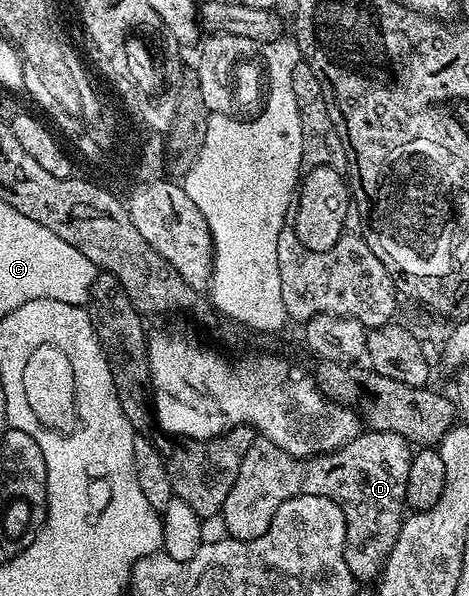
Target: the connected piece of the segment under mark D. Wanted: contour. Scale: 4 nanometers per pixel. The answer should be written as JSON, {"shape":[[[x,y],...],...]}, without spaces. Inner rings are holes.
{"shape":[[[365,431],[342,449],[319,457],[287,455],[283,447],[275,447],[275,443],[258,436],[251,447],[247,447],[247,455],[241,457],[239,475],[223,503],[220,515],[232,540],[250,541],[259,539],[259,535],[269,530],[275,511],[279,511],[287,499],[303,495],[331,499],[345,516],[346,546],[353,547],[360,541],[370,545],[369,553],[348,554],[350,571],[355,575],[366,573],[376,578],[382,572],[385,558],[393,550],[407,509],[407,471],[411,471],[413,455],[410,442],[397,433]]]}

